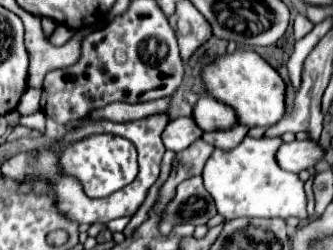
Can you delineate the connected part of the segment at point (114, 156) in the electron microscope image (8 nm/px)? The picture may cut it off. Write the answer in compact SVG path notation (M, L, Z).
M92 135L86 137L78 143L74 143L74 147L70 145L64 155L62 155L62 167L70 173L76 175L82 185L84 191L88 193L88 197L108 197L114 191L126 187L128 183L134 181L136 173L138 173L138 163L136 163L136 149L128 139L116 137L116 135Z

